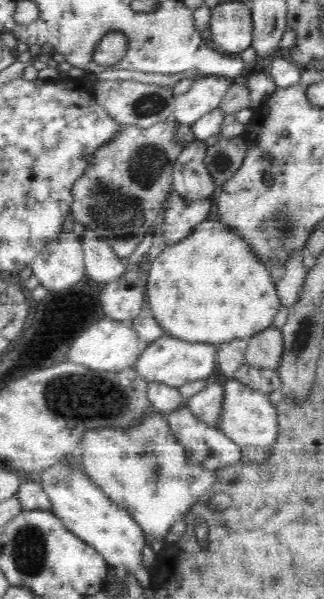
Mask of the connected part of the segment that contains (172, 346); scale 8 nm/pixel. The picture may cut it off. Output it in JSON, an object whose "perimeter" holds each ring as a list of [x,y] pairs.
{"perimeter":[[[161,336],[159,340],[144,345],[142,353],[133,364],[133,369],[147,382],[160,382],[173,388],[194,380],[206,380],[217,370],[217,349],[215,345],[187,342],[172,336]]]}

